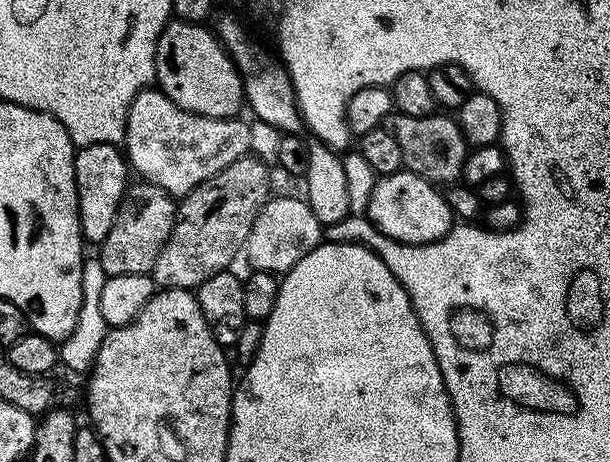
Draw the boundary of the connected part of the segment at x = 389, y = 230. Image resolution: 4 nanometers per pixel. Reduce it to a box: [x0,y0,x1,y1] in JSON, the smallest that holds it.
[367,169,455,243]

